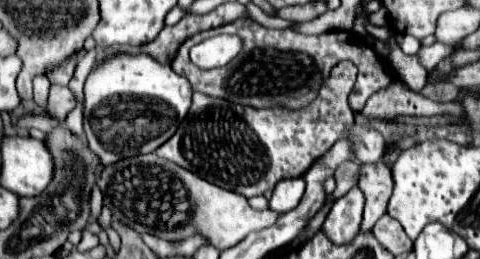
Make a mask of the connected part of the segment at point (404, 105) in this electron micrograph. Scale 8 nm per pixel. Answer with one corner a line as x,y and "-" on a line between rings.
394,80
390,88
380,90
374,94
366,108
360,112
366,118
390,118
398,114
412,114
412,116
434,116
440,112
454,112
460,114
460,106
456,102
450,104
436,104
422,94
412,92
404,86
402,80

